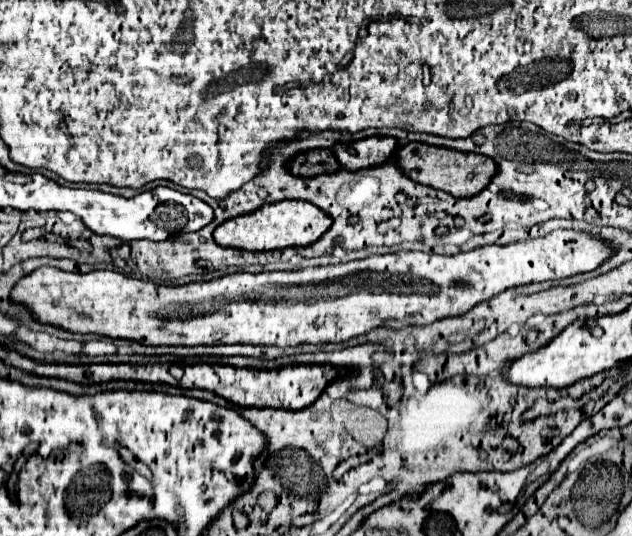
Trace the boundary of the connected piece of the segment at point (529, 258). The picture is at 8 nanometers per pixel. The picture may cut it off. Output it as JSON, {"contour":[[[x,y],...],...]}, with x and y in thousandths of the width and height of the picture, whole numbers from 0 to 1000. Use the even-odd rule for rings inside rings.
{"contour":[[[880,429],[870,440],[829,448],[804,459],[763,459],[722,478],[693,478],[671,470],[627,470],[608,478],[585,478],[563,489],[481,500],[462,507],[418,507],[418,511],[361,511],[329,526],[301,526],[291,534],[253,534],[237,522],[203,519],[180,504],[152,504],[139,511],[101,507],[92,500],[60,500],[38,515],[25,534],[25,563],[41,567],[51,586],[73,604],[95,608],[111,619],[155,623],[171,631],[218,634],[228,642],[259,646],[310,646],[310,642],[427,642],[440,649],[468,646],[478,638],[544,638],[551,631],[585,619],[595,608],[639,612],[652,604],[680,604],[696,593],[728,590],[750,567],[775,560],[782,549],[839,526],[883,522],[915,507],[934,507],[965,481],[972,463],[956,448],[908,433]]]}

